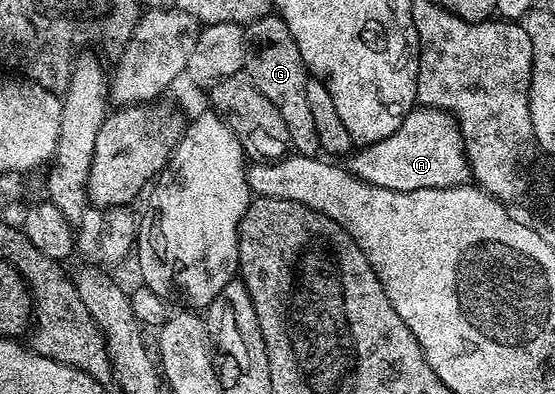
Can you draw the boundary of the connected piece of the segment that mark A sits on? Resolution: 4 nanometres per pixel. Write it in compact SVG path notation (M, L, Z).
M418 105L387 136L370 146L361 146L347 158L347 169L359 180L395 192L423 188L451 188L470 181L471 171L457 122L445 110Z

